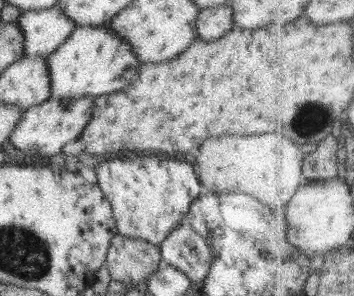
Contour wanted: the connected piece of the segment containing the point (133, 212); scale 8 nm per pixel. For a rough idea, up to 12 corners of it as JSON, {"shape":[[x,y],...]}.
{"shape":[[158,156],[100,162],[118,232],[159,246],[204,192]]}

